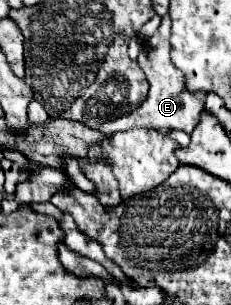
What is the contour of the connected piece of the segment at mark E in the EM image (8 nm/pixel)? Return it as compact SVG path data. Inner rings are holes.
M163 16L163 22L159 26L159 30L143 42L143 48L139 52L137 62L143 68L143 72L147 76L147 82L151 86L145 102L141 106L137 106L131 114L115 118L111 122L105 122L101 126L101 132L105 130L105 134L115 134L115 132L123 132L123 130L129 130L129 128L155 128L155 130L171 128L171 130L183 130L187 134L193 132L193 128L199 122L197 120L197 100L201 100L201 104L203 104L201 112L203 112L205 110L205 92L191 94L185 88L183 74L171 64L171 58L169 58L169 50L171 50L169 34L171 34L171 20L169 20L169 16Z

